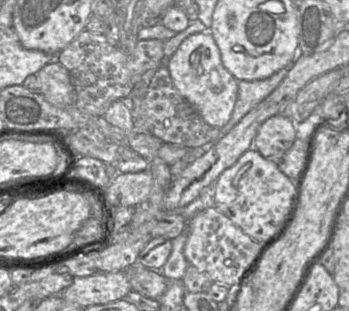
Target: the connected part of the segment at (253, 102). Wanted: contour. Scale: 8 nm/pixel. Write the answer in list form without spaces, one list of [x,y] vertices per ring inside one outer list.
[[[290,66],[266,79],[238,81],[238,97],[229,122],[221,128],[221,136],[228,133],[255,106],[265,100],[286,77]]]

